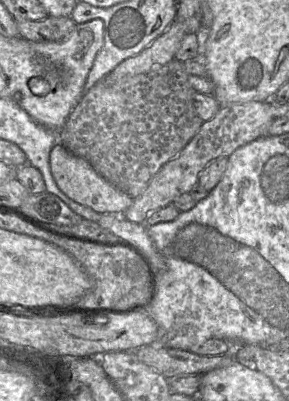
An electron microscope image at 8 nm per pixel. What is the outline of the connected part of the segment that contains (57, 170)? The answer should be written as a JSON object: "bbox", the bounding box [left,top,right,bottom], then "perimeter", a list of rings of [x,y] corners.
{"bbox":[49,143,133,214],"perimeter":[[[57,143],[50,152],[49,164],[59,189],[73,201],[102,214],[123,214],[133,203],[126,193],[105,180],[85,159],[73,155]]]}

